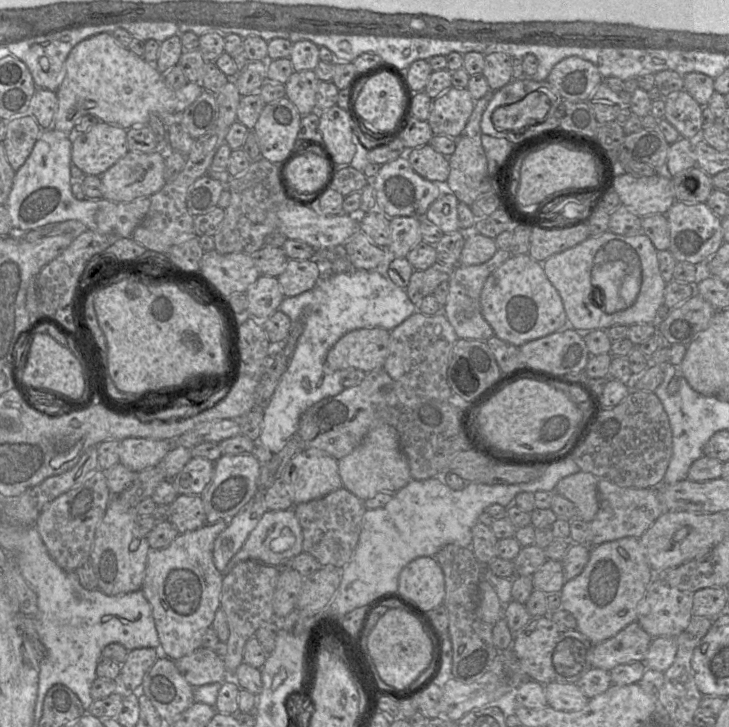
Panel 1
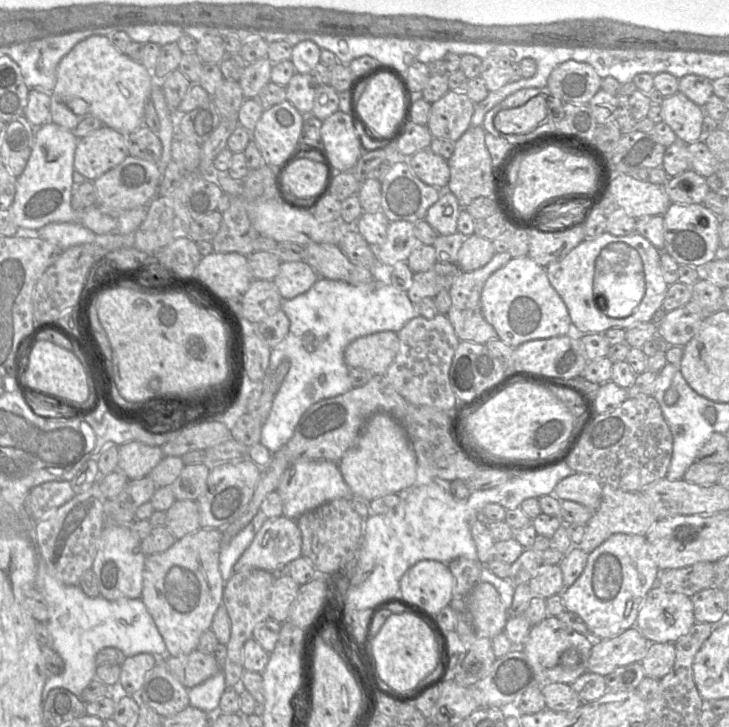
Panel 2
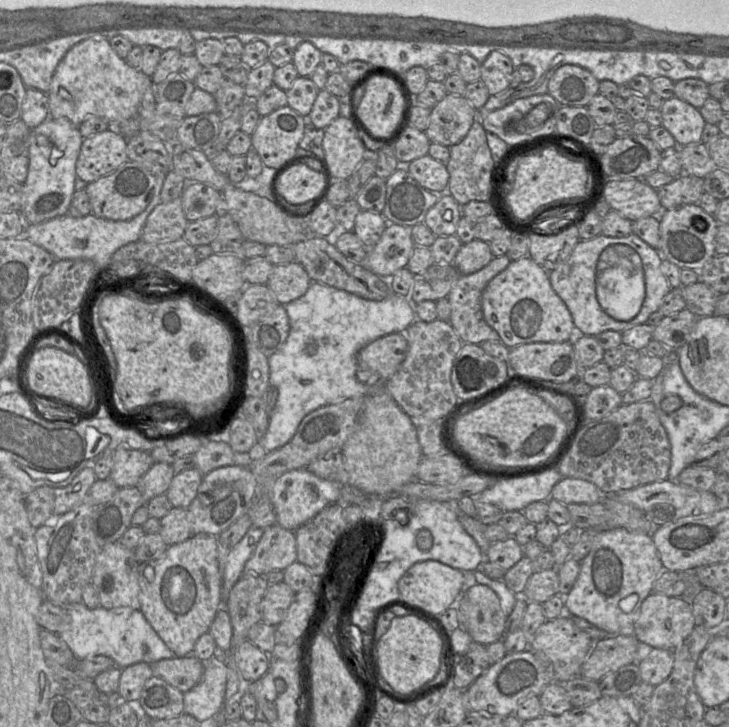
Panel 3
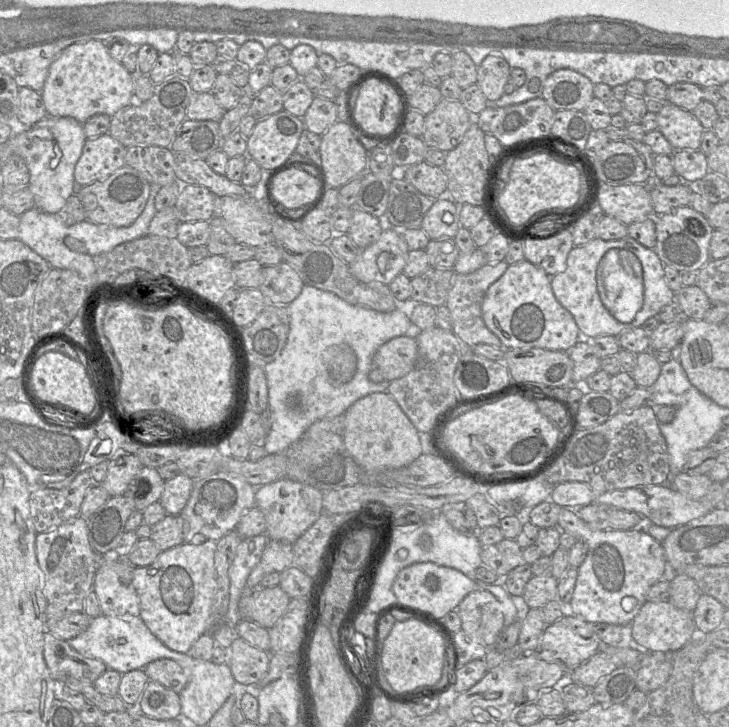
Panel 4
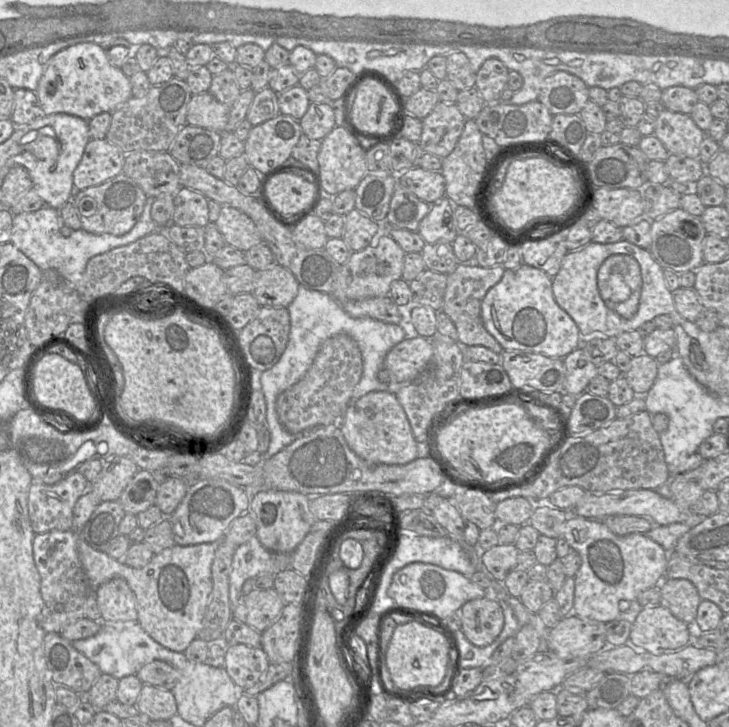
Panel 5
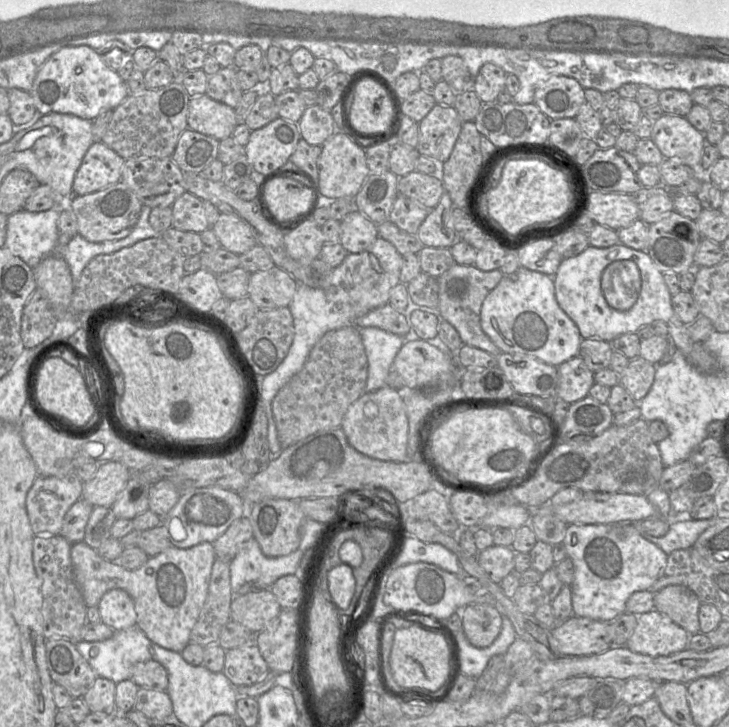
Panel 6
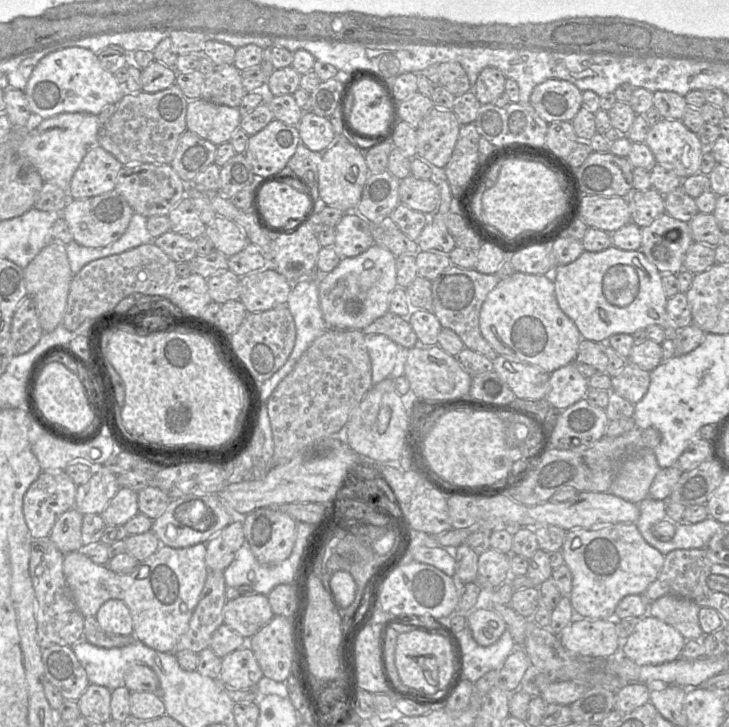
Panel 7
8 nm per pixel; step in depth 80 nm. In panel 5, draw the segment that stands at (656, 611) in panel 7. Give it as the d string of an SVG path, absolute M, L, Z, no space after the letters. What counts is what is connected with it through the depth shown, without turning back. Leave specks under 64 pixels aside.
M663 579L659 586L660 605L677 619L695 628L698 607L702 601L695 585L686 579Z

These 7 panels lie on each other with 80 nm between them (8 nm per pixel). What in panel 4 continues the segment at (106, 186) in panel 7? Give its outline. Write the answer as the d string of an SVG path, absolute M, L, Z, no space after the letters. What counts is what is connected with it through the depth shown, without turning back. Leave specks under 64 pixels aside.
M109 133L86 139L82 154L74 170L74 178L79 186L104 181L126 165L125 148Z

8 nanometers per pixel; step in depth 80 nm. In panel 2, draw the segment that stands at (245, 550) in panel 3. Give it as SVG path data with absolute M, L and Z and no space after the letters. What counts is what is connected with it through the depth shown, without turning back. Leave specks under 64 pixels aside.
M259 510L252 521L243 530L221 547L219 569L224 580L224 586L225 582L233 575L234 565L251 544L255 534L259 531L266 519L265 514Z

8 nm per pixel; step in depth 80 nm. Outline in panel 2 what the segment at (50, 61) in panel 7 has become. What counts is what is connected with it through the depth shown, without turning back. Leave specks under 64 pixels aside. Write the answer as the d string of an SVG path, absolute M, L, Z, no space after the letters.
M92 36L87 38L84 41L79 42L76 46L74 46L70 52L62 58L60 63L58 64L56 71L56 84L51 92L51 122L56 125L66 129L66 130L74 130L80 122L88 117L95 117L99 119L103 125L110 127L116 131L119 131L125 135L128 135L138 128L144 125L144 116L145 116L145 105L151 99L151 91L152 87L155 83L155 78L153 76L152 71L147 70L142 63L135 62L126 54L120 52L110 41L109 38L104 36Z

